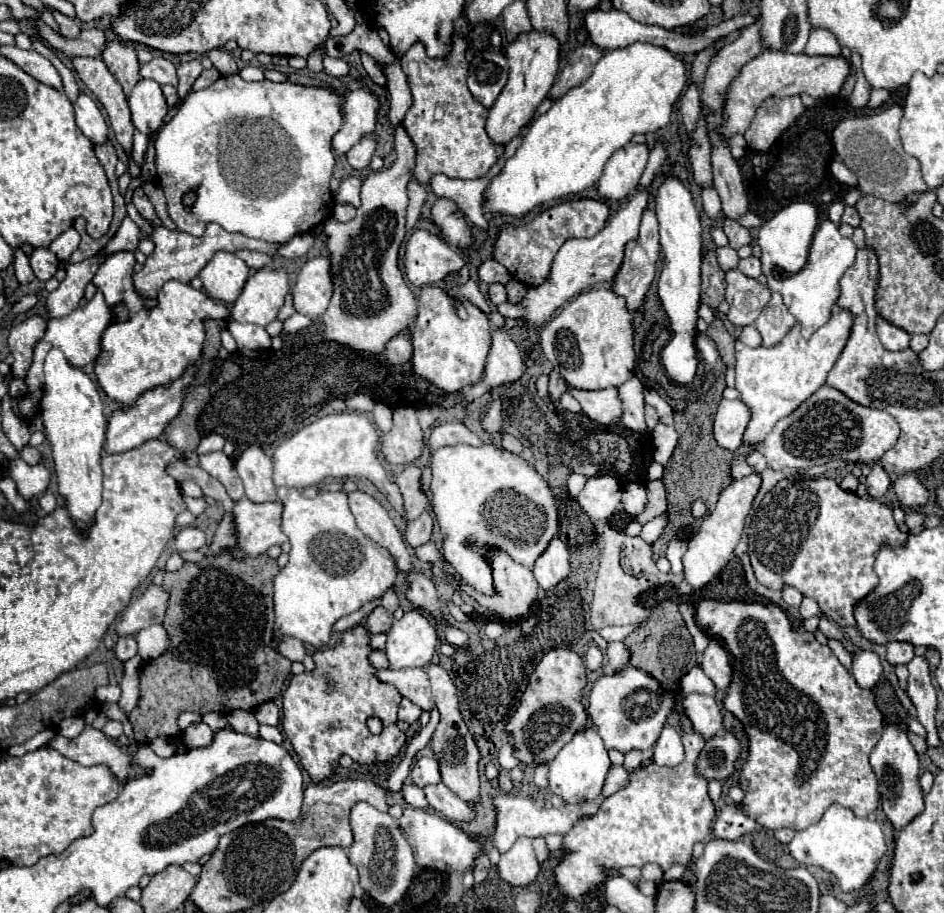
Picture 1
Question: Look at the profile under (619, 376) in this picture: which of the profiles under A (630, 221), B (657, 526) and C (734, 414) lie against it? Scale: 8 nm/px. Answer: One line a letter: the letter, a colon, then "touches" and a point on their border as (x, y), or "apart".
A: touches (578, 294)
B: apart
C: apart

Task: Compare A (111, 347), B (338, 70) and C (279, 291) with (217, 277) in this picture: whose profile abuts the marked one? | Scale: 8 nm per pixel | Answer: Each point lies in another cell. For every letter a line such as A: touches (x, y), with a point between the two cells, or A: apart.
A: touches (214, 298)
B: apart
C: touches (241, 289)

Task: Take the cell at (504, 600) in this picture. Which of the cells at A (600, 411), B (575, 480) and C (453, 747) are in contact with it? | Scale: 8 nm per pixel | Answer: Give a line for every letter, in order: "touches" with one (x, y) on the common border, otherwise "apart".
A: apart
B: apart
C: apart

